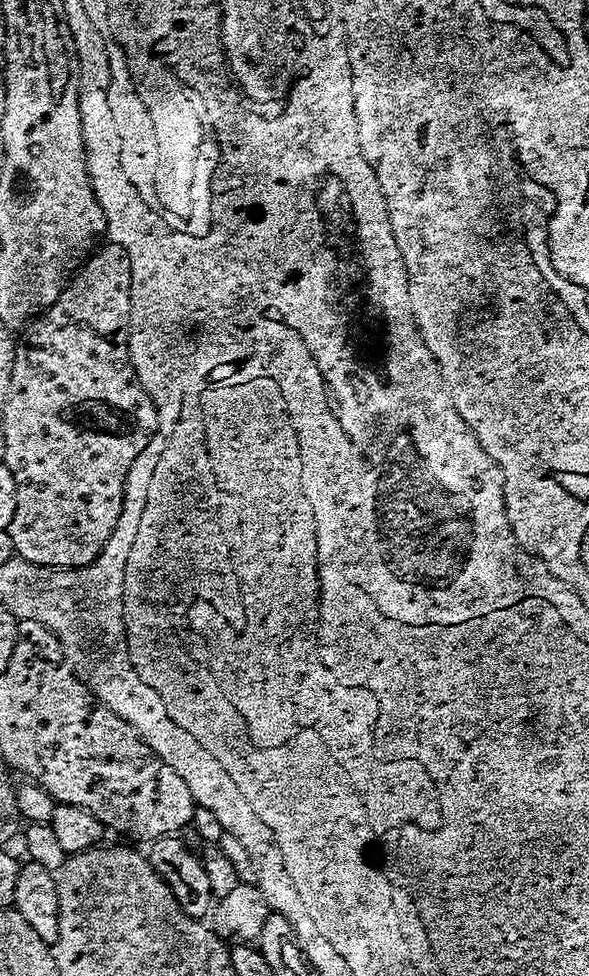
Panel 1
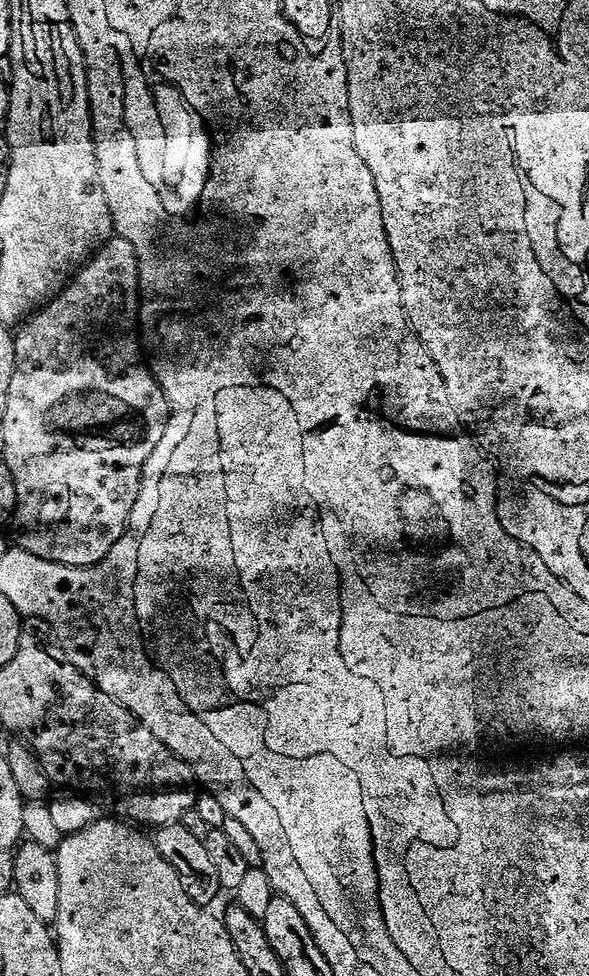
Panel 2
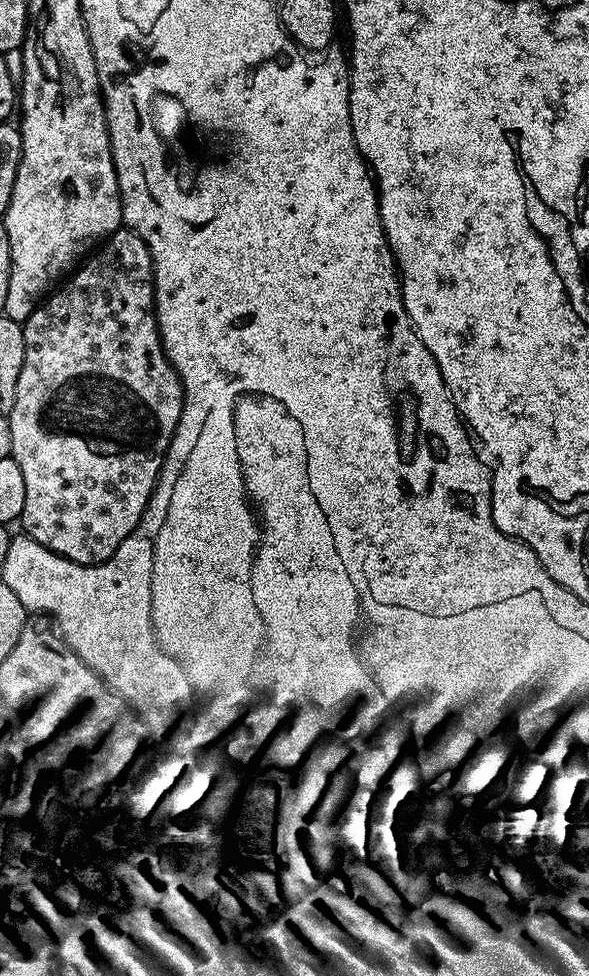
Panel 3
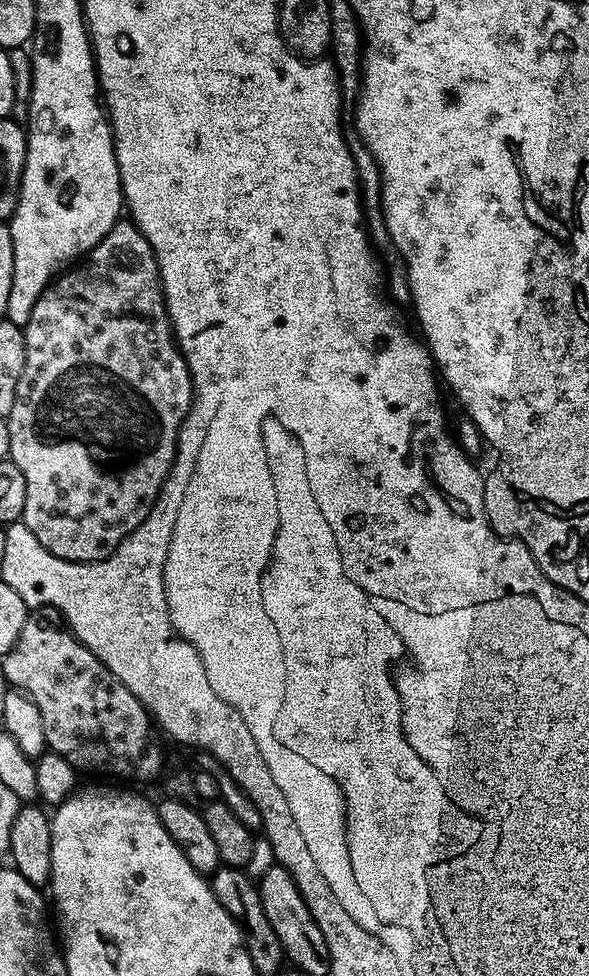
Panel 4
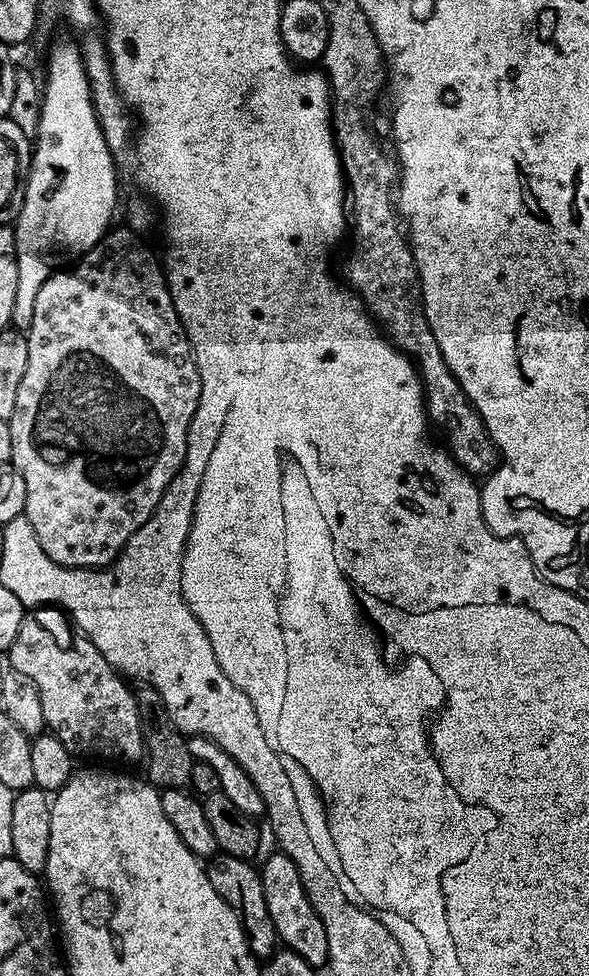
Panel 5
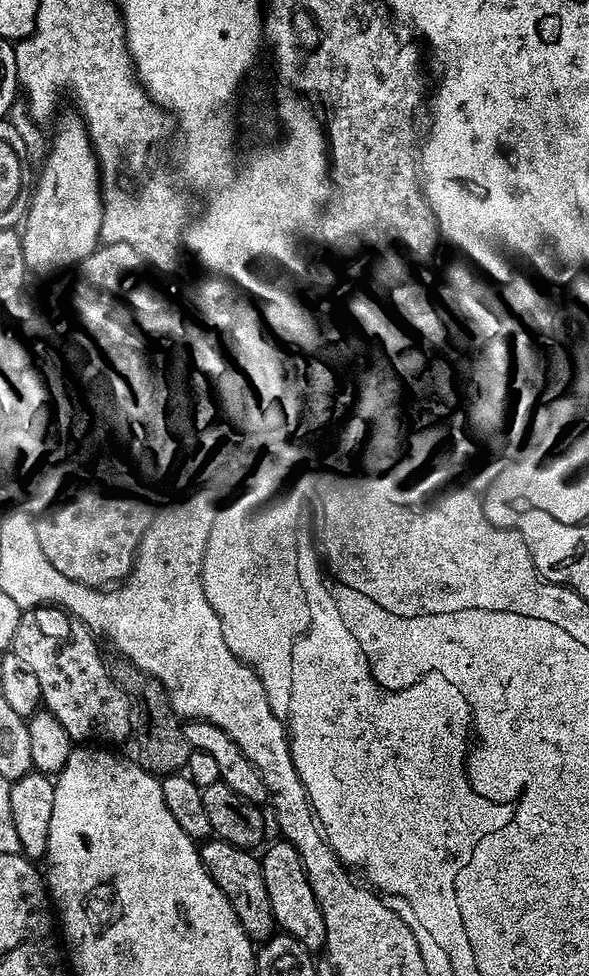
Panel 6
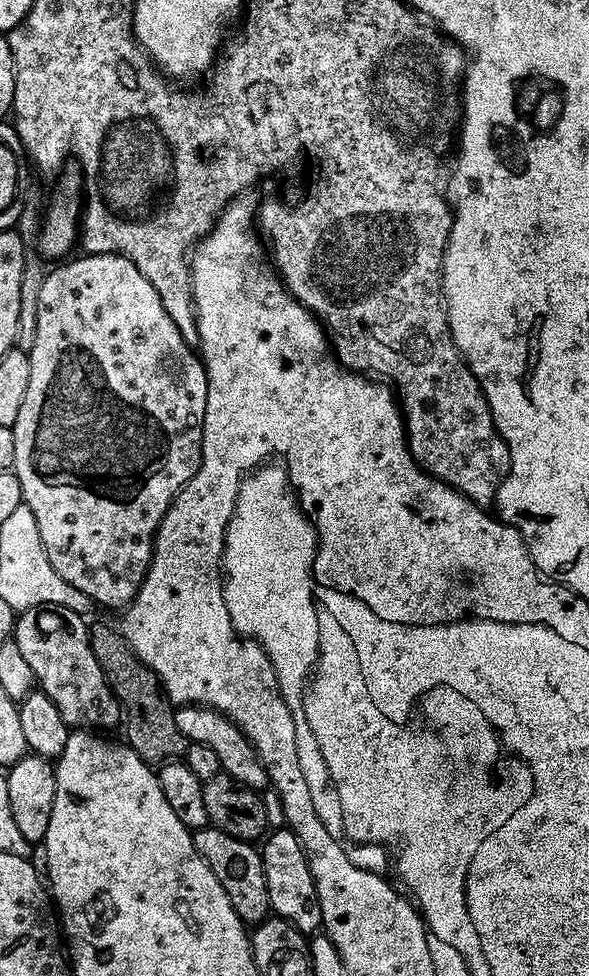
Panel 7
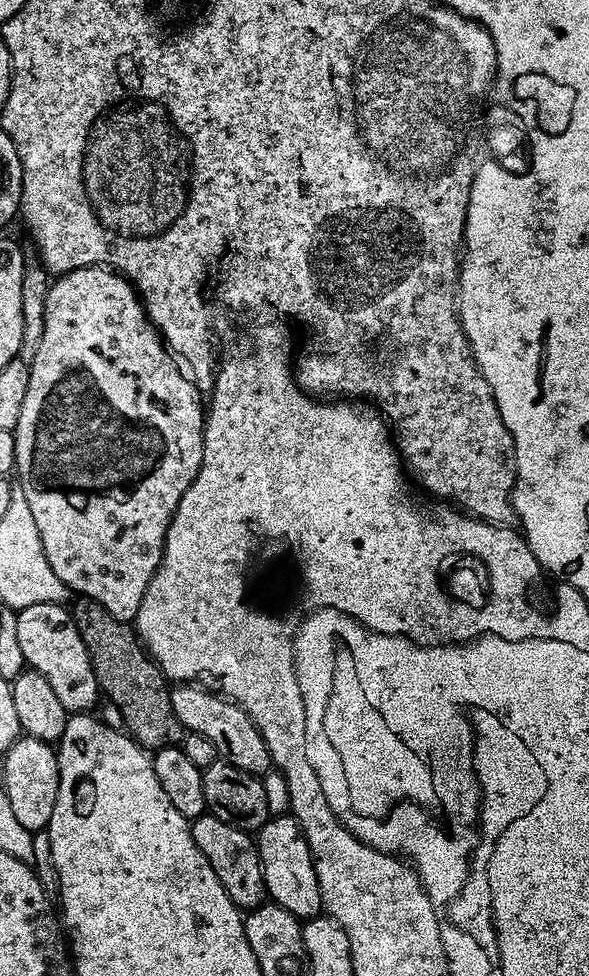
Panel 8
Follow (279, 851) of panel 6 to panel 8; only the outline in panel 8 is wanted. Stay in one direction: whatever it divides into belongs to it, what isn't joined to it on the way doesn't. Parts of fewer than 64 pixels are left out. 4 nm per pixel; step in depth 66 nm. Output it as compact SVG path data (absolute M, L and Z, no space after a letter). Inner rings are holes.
M273 815L260 827L255 842L260 851L264 890L271 903L282 906L282 910L290 910L290 914L294 914L301 922L321 915L324 903L318 886L318 874L314 870L312 851L295 816Z

